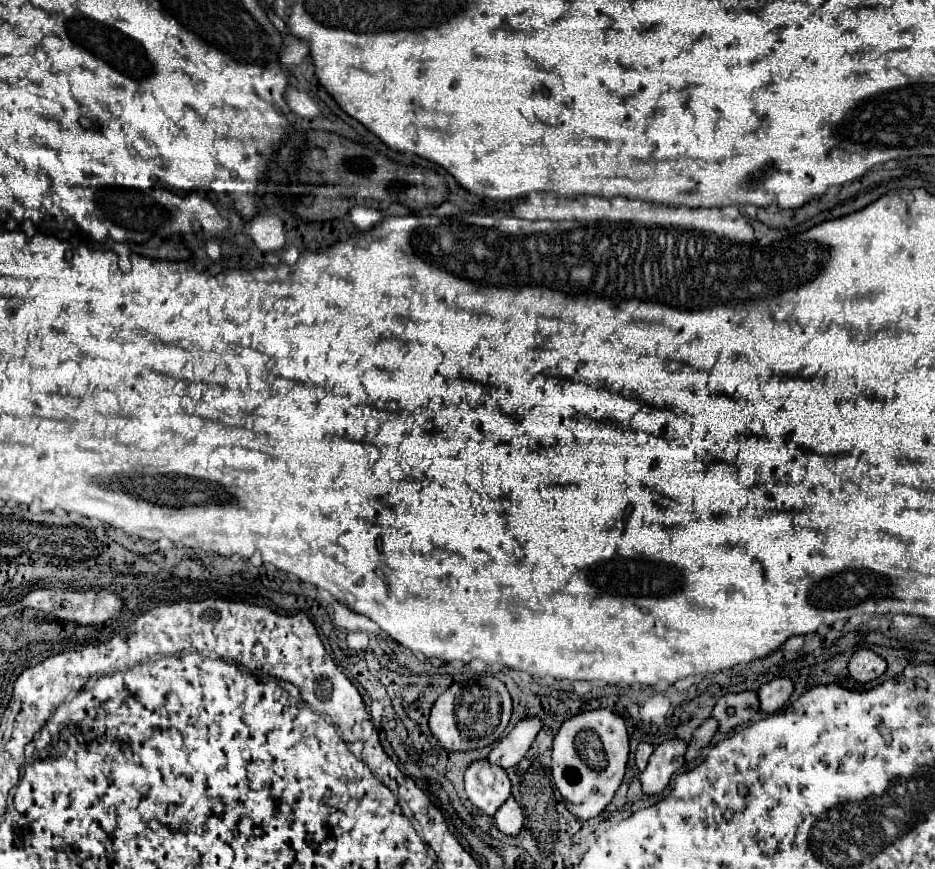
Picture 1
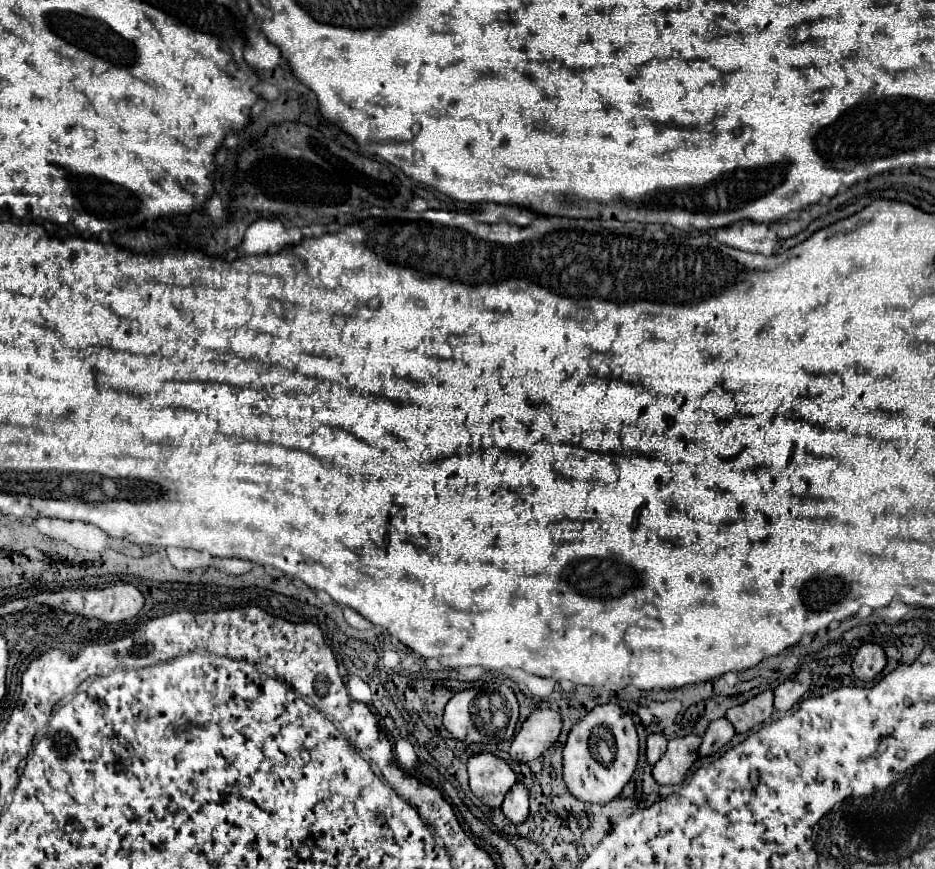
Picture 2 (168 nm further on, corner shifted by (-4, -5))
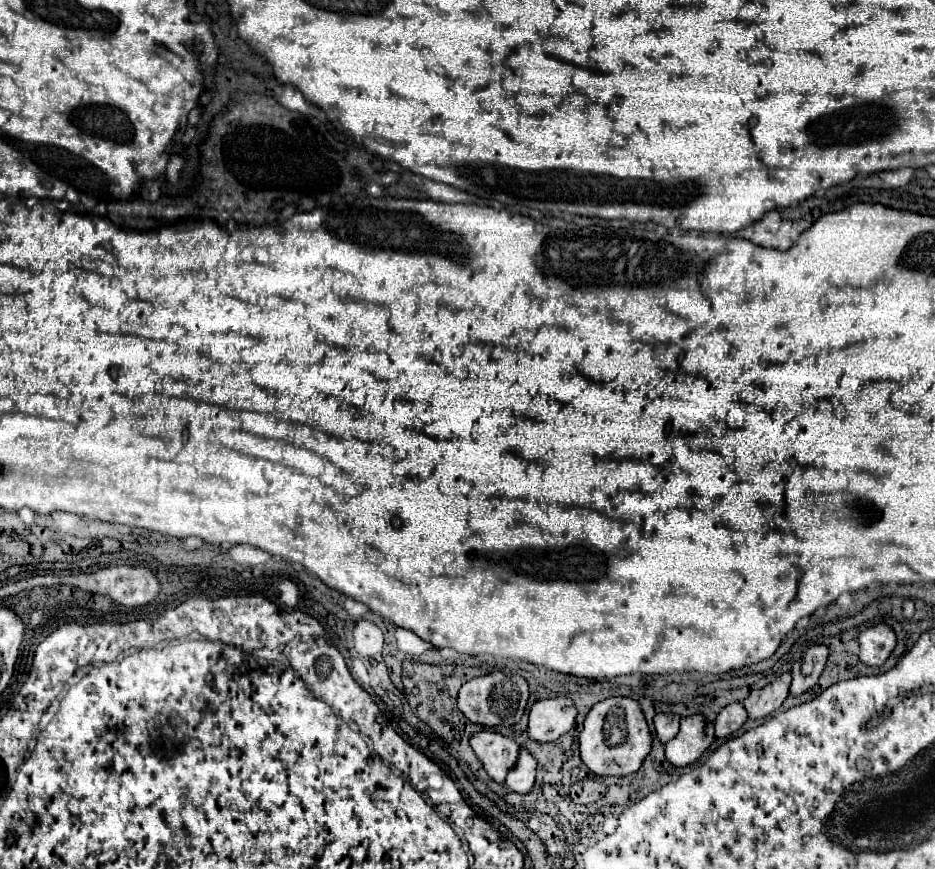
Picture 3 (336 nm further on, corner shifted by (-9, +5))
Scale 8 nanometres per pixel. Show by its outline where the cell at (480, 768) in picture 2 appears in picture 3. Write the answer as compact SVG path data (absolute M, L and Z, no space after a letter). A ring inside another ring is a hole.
M488 730L474 734L470 738L470 746L490 778L498 784L504 784L506 774L510 772L510 768L514 768L518 760L520 746L512 738Z

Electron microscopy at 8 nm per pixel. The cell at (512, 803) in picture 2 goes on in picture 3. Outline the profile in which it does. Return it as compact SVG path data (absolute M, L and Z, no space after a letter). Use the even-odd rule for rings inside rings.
M520 750L516 766L506 776L506 786L516 794L528 794L534 788L536 760L528 750Z

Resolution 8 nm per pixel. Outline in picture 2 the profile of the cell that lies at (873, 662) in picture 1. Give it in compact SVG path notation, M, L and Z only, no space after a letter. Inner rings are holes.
M863 642L857 650L857 654L853 656L853 674L859 680L873 680L875 676L881 674L881 670L885 668L885 652L881 644L875 642Z

